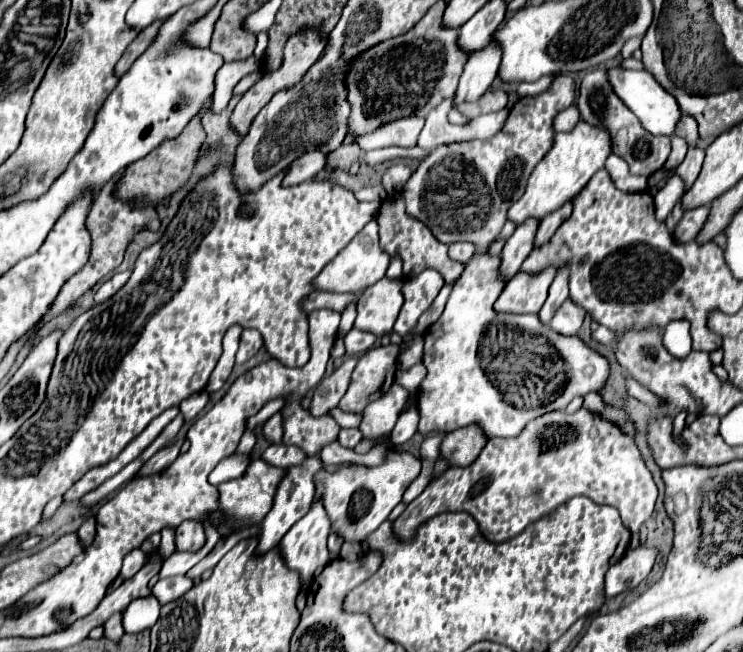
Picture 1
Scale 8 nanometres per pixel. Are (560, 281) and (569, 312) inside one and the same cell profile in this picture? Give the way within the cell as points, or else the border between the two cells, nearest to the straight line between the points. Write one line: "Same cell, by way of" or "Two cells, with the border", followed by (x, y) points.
Two cells, with the border (549, 326), (551, 324), (551, 319), (553, 319), (555, 313), (559, 310), (559, 307), (561, 307), (561, 305), (563, 305), (563, 303), (569, 298)

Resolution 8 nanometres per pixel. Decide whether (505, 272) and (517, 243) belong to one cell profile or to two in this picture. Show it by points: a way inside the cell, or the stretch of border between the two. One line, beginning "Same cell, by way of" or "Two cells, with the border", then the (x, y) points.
Same cell, by way of (508, 255)

